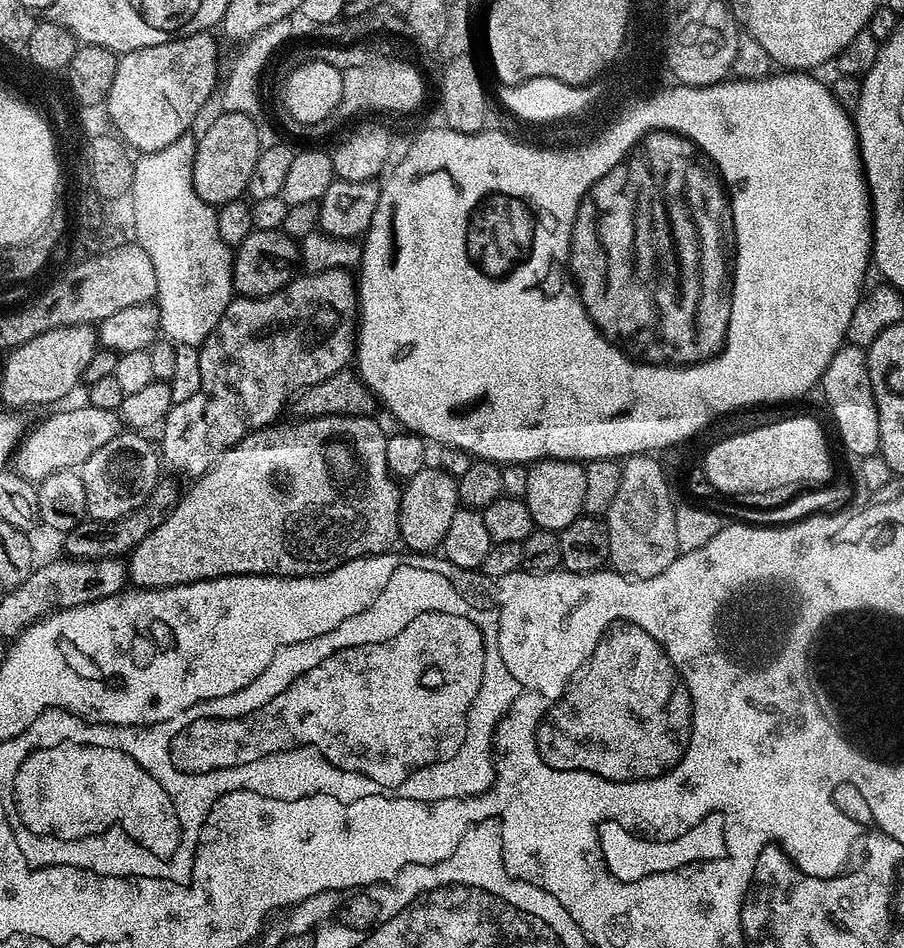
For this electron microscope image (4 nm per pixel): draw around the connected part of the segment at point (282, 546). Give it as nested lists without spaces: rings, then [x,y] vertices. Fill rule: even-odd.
[[[367,414],[359,416],[319,416],[309,420],[297,419],[296,424],[273,423],[267,428],[260,428],[242,438],[230,450],[226,450],[214,462],[214,466],[204,476],[195,477],[192,489],[185,491],[174,510],[127,557],[128,574],[136,588],[169,588],[179,584],[193,584],[199,580],[217,580],[223,576],[320,576],[334,570],[351,560],[363,556],[380,556],[393,551],[400,539],[400,494],[401,485],[397,483],[386,462],[386,442],[388,436],[380,429],[376,420]]]

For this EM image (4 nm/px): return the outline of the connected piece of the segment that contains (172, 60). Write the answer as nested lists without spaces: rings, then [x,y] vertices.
[[[193,32],[190,36],[184,36],[180,40],[171,40],[170,42],[162,42],[158,46],[150,46],[149,48],[139,48],[133,52],[123,53],[117,62],[117,73],[114,74],[113,85],[108,90],[106,99],[106,107],[108,106],[108,116],[112,119],[115,131],[121,140],[137,153],[153,152],[154,150],[162,150],[162,146],[170,146],[170,142],[174,142],[182,135],[185,135],[191,129],[194,118],[198,114],[198,110],[202,110],[204,103],[208,101],[218,88],[218,76],[216,80],[216,40],[212,34],[208,32]]]

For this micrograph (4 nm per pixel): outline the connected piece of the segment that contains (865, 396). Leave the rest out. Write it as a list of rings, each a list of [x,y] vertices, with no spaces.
[[[845,343],[830,358],[830,366],[826,366],[822,389],[828,399],[828,408],[832,411],[832,420],[836,423],[836,432],[844,443],[844,448],[853,458],[874,456],[880,450],[878,434],[878,410],[874,402],[874,390],[870,384],[868,354],[865,349]]]

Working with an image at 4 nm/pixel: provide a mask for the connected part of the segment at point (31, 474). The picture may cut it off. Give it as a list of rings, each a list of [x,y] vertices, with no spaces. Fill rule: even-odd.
[[[83,406],[68,408],[48,416],[36,429],[29,431],[14,453],[14,470],[22,478],[41,482],[56,471],[79,469],[80,465],[94,454],[94,450],[106,446],[110,438],[120,435],[122,417],[119,411],[111,412],[101,408]]]

